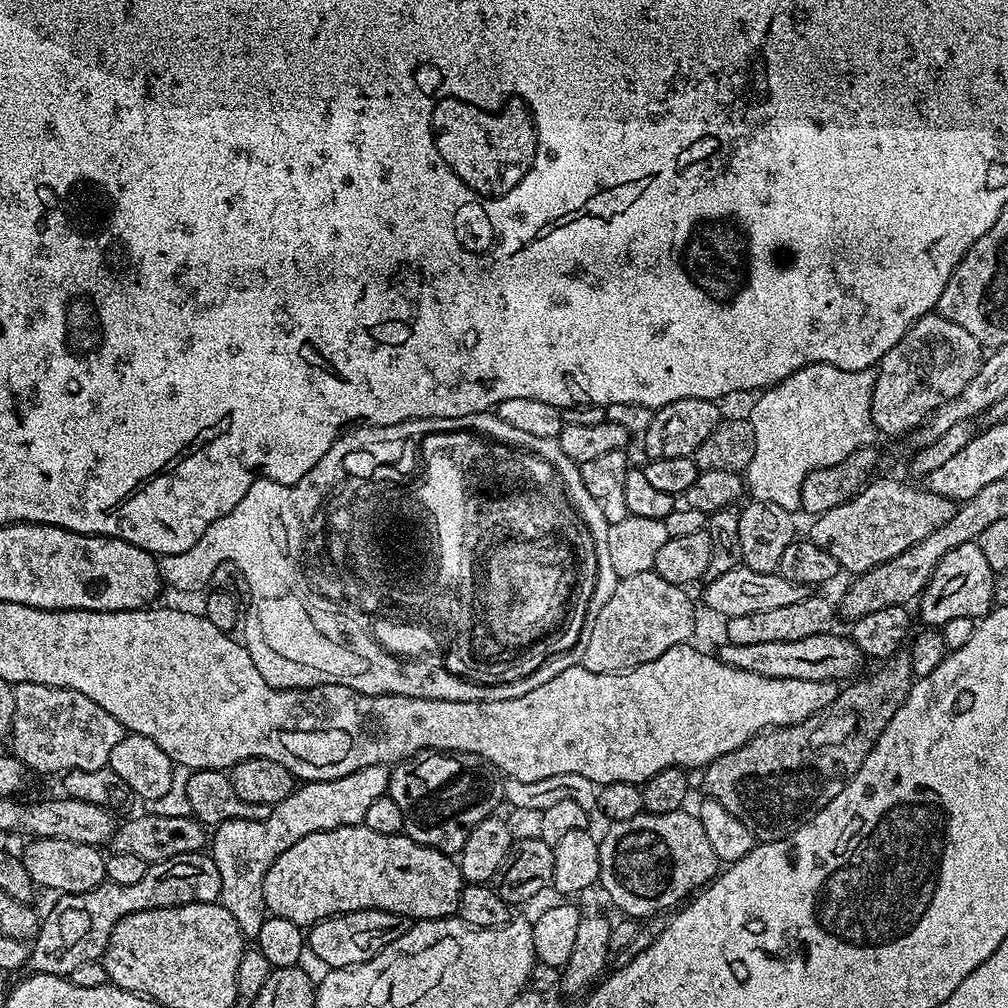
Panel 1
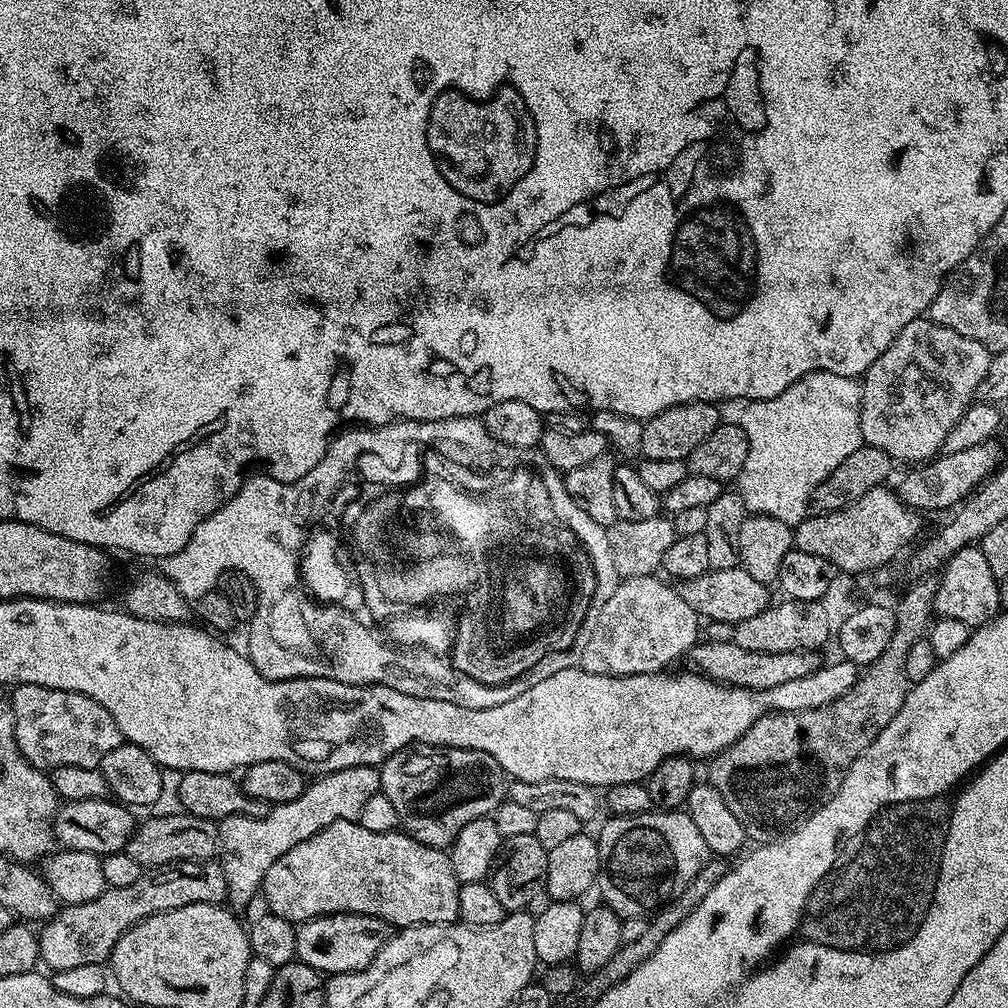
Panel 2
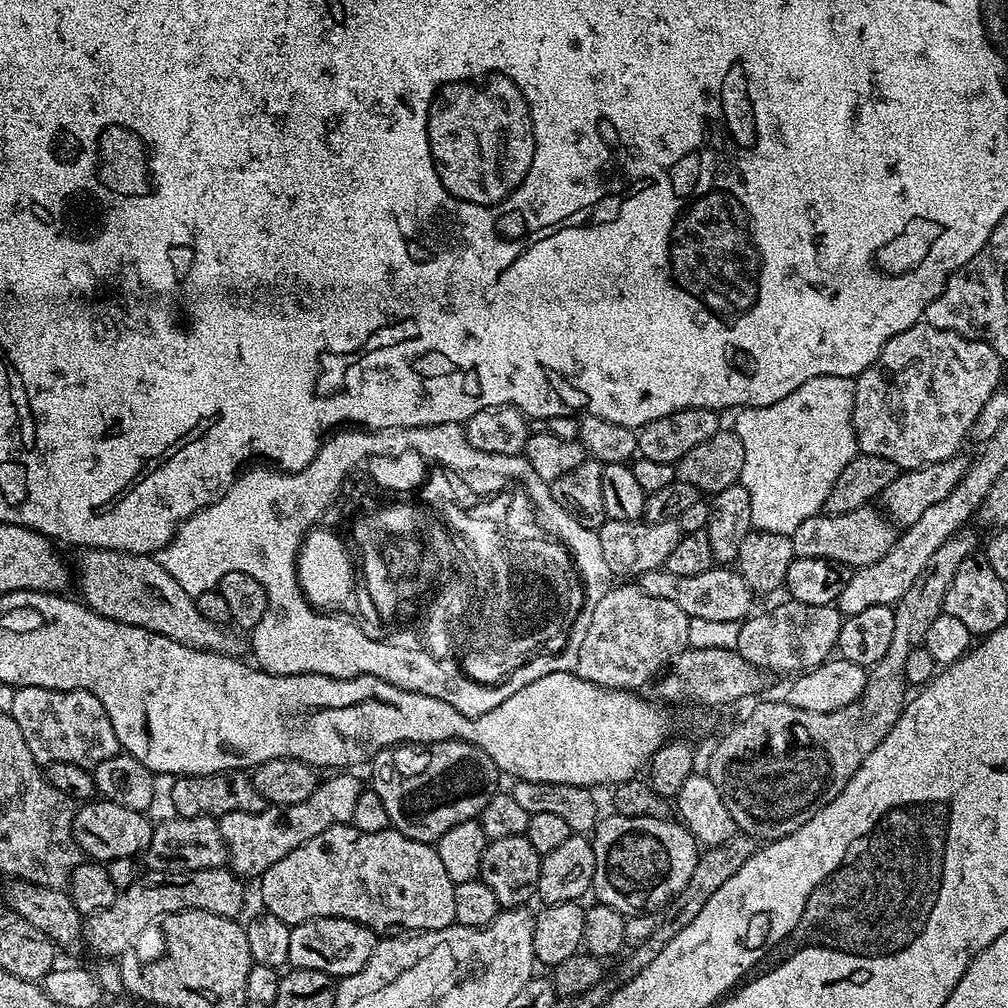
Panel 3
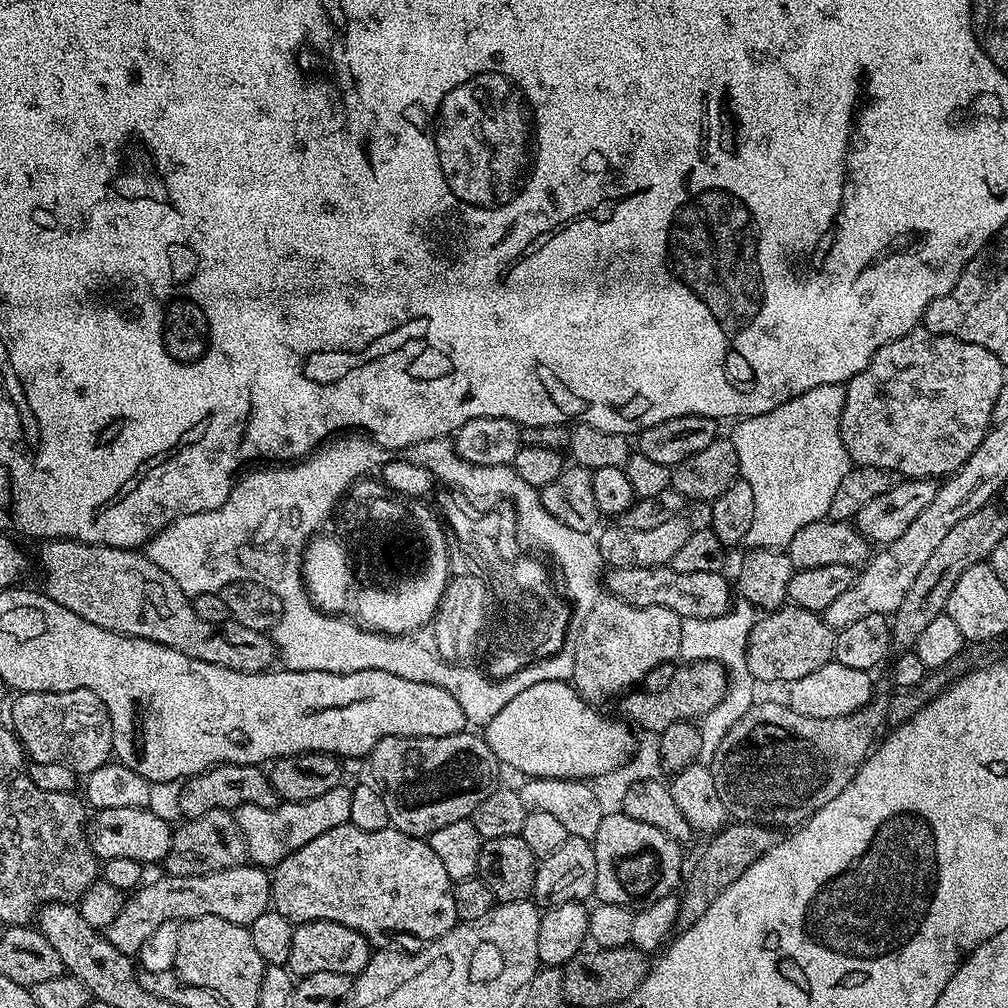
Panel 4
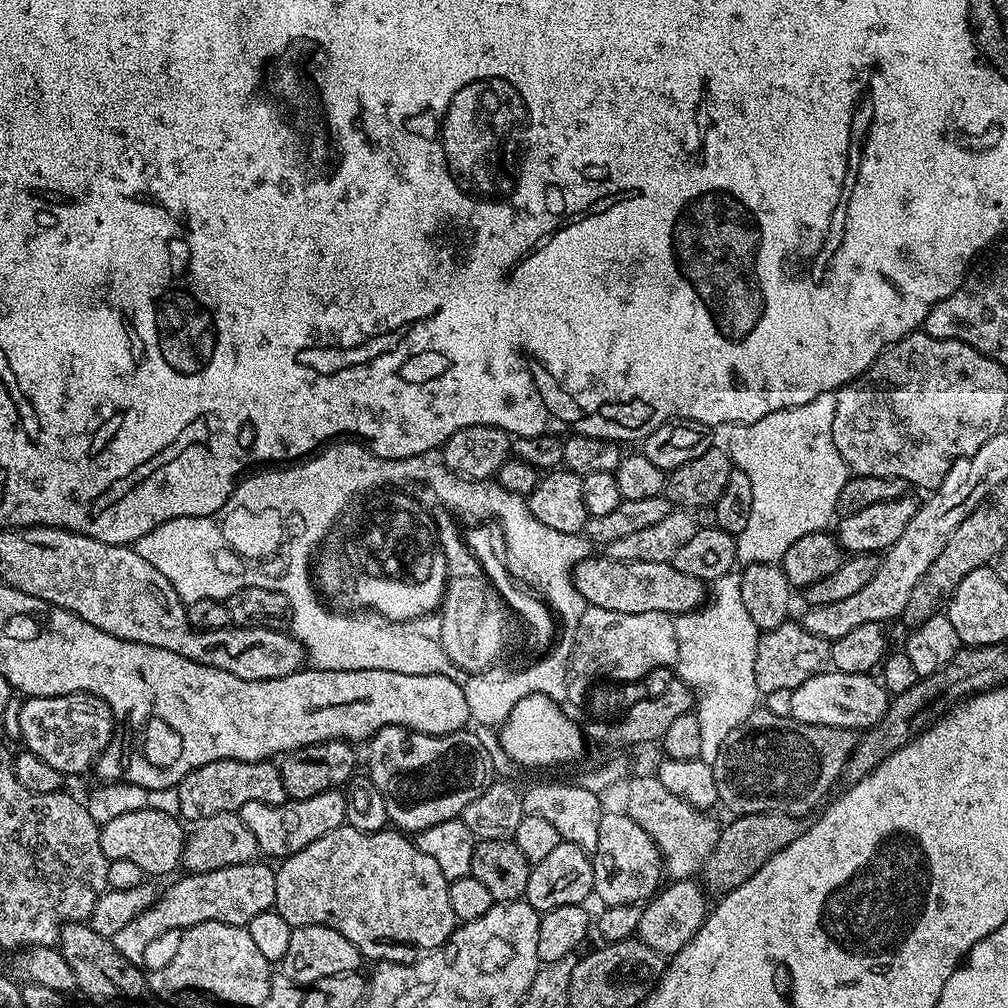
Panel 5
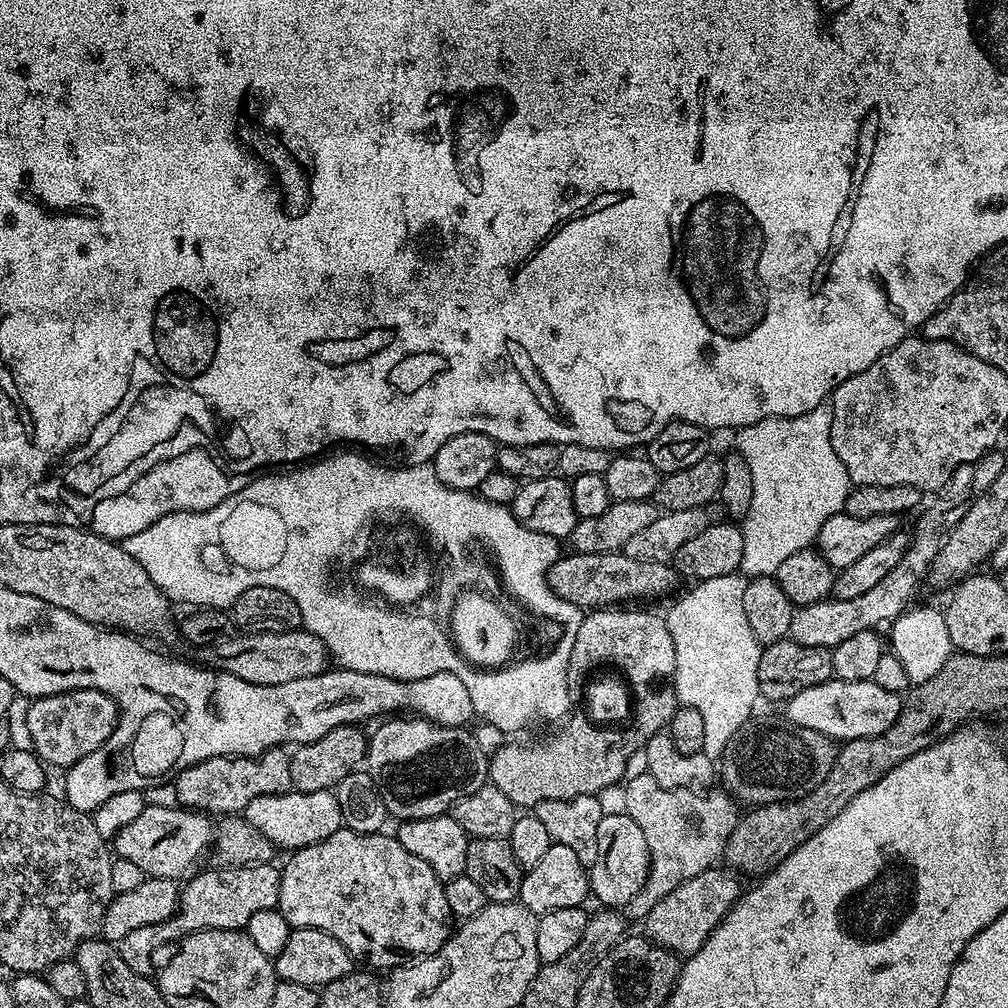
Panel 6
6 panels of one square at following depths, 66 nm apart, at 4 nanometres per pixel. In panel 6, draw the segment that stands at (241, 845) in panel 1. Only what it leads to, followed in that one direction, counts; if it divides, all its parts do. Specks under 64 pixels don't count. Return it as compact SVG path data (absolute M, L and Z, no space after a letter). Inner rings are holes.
M318 790L317 792L283 792L282 794L262 794L262 798L253 798L250 806L242 813L244 819L254 826L254 830L266 834L277 848L295 850L330 838L330 834L344 827L342 810L338 807L335 791Z

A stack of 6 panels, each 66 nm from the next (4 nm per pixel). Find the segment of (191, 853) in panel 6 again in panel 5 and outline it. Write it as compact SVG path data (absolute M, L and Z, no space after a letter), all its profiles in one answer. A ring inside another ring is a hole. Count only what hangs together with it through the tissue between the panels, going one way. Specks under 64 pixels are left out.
M147 806L134 810L103 813L92 825L92 840L100 856L110 858L130 858L145 870L164 868L173 863L178 849L178 834L173 817L158 813Z

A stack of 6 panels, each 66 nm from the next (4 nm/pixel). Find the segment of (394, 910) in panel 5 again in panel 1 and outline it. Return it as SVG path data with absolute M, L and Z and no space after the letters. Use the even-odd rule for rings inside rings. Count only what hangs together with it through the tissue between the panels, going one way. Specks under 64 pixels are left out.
M363 824L306 834L270 866L264 879L269 913L301 926L343 912L377 908L412 922L456 916L466 881L449 853L414 842L406 835L377 834Z

